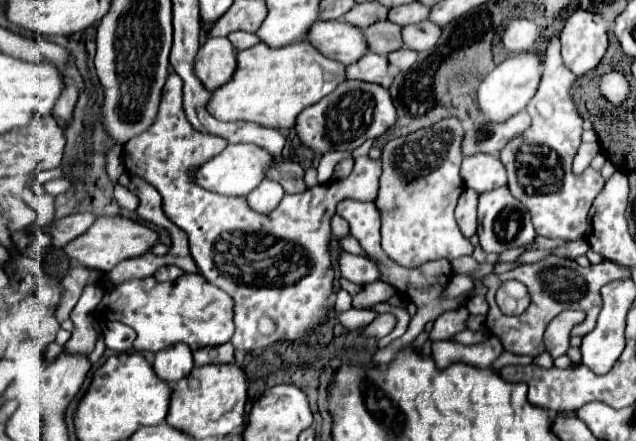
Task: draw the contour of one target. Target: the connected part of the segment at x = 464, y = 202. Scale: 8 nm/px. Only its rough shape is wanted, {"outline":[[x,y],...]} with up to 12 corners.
{"outline":[[465,190],[455,208],[465,238],[479,228],[475,190]]}

